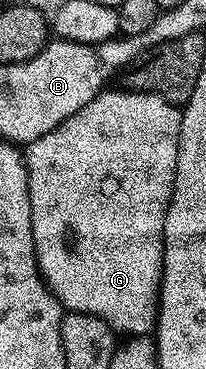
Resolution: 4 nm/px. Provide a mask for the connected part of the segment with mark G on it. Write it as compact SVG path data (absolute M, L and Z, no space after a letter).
M121 89L98 94L82 107L82 111L70 115L70 119L54 127L54 131L27 145L28 186L36 258L45 281L52 283L56 280L64 285L58 289L60 304L70 307L74 313L100 317L117 335L142 337L155 330L156 310L160 308L164 224L178 167L180 127L172 123L161 133L150 134L143 145L132 118L136 108L140 101L145 101L167 110L168 100L159 93L145 93L141 97L135 91Z

